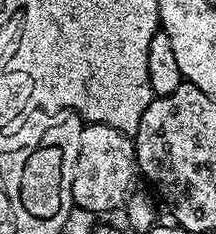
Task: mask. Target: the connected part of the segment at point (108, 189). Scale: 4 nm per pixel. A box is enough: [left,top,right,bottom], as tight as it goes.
[71,122,137,216]

